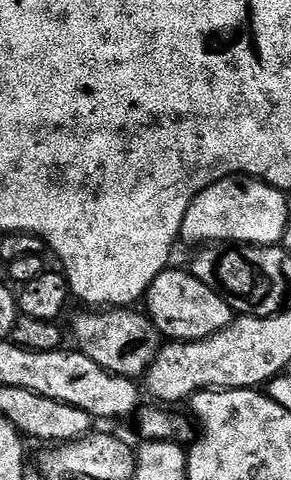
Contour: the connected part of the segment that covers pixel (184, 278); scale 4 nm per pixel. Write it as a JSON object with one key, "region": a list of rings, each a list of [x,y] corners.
{"region":[[[169,268],[150,284],[146,295],[146,313],[165,339],[174,342],[201,342],[204,338],[222,332],[232,323],[234,312],[218,292],[211,290],[187,269]]]}

